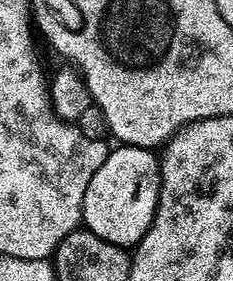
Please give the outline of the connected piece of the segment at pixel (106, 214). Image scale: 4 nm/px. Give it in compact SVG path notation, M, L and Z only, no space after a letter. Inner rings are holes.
M115 146L115 151L94 167L82 201L85 230L123 249L133 248L144 237L154 219L155 200L146 194L160 182L160 163L153 150L145 147Z

